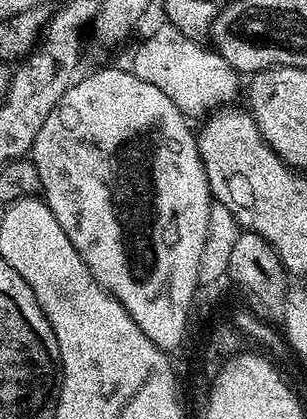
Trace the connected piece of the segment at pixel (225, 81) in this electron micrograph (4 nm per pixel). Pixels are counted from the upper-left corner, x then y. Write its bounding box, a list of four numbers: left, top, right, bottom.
[132,22,240,118]

